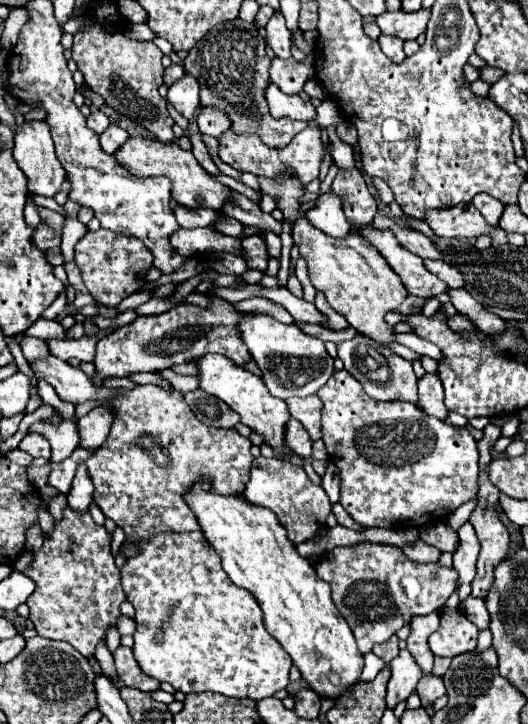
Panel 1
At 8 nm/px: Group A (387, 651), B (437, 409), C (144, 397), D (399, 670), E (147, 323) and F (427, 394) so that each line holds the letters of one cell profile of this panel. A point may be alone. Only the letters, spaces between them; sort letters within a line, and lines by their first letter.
A
B F
C
D
E

